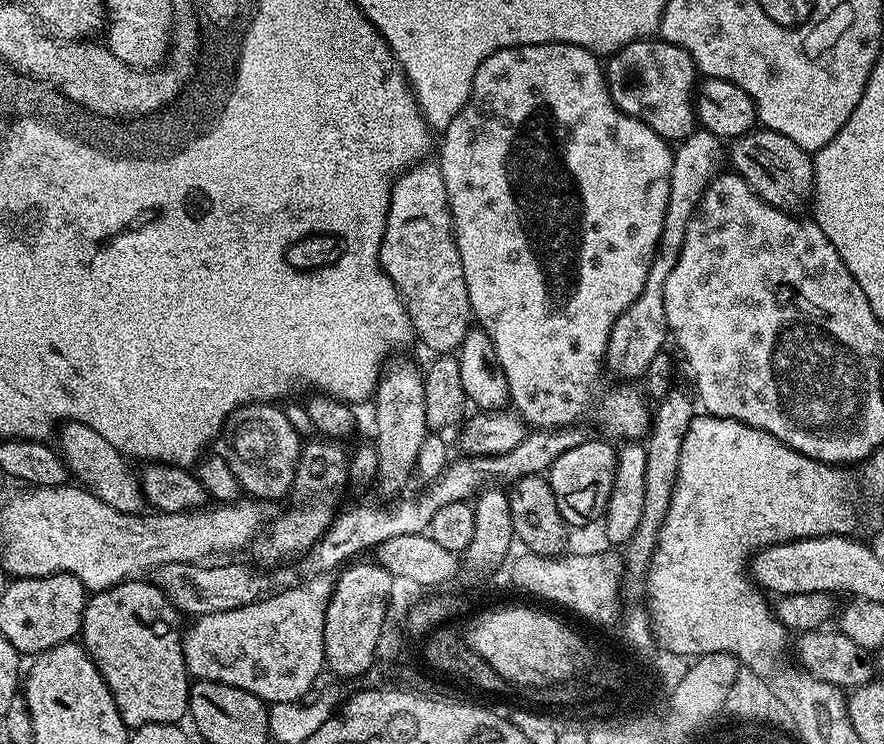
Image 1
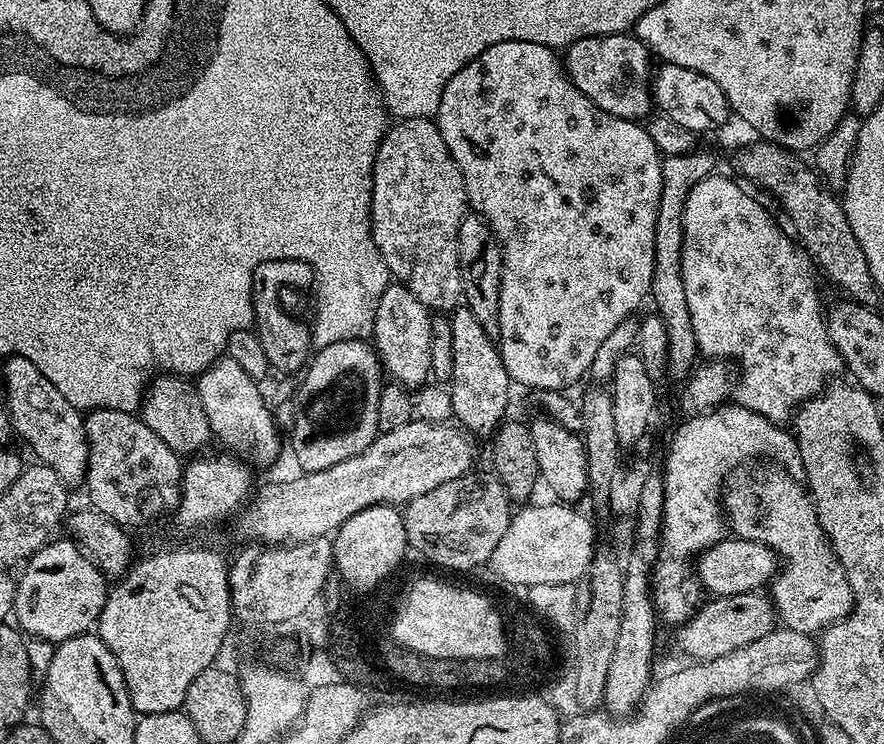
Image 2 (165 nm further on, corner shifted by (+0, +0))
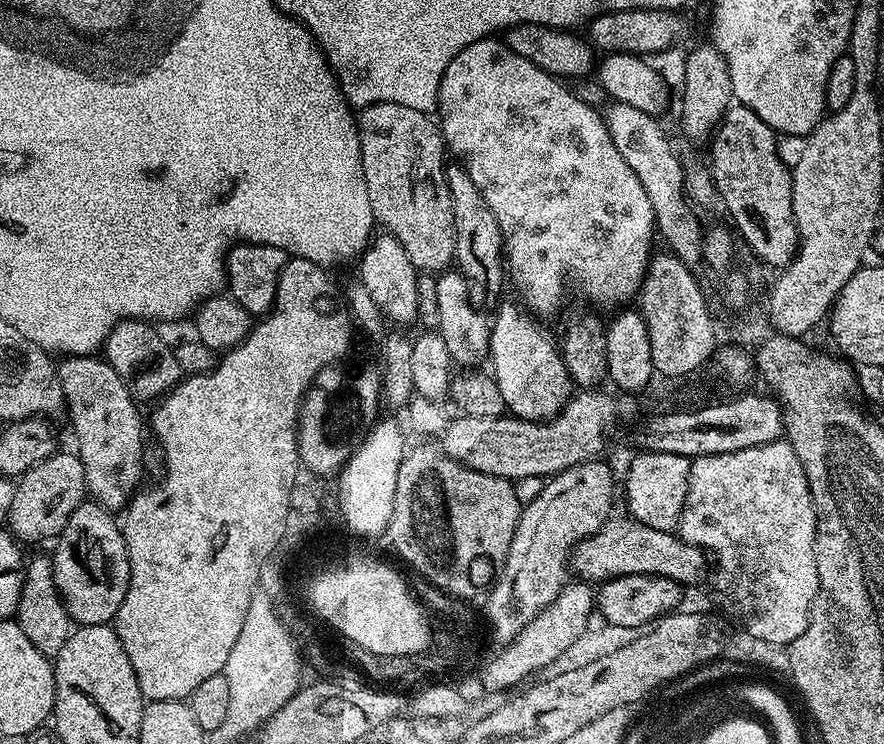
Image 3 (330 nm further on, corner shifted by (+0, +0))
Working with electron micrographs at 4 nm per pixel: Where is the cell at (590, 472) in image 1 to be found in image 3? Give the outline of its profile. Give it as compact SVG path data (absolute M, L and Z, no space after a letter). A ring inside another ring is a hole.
M501 303L495 309L496 317L491 317L490 372L496 377L502 402L511 415L519 420L547 422L555 419L572 399L574 383L557 341L552 341L551 334L540 325L543 323L527 307L516 304Z

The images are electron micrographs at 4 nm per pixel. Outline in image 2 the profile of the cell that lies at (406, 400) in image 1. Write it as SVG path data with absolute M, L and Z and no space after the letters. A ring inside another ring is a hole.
M399 282L389 283L379 298L378 311L374 318L372 345L380 359L383 371L395 383L409 390L423 387L431 377L430 338L432 337L432 319L426 309L410 290Z

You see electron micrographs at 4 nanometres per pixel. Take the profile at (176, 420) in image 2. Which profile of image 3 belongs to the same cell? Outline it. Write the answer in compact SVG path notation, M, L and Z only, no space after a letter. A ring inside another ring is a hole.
M119 320L110 330L102 349L110 366L127 382L137 401L159 401L167 392L171 392L182 379L173 345L167 344L153 325L146 320Z

